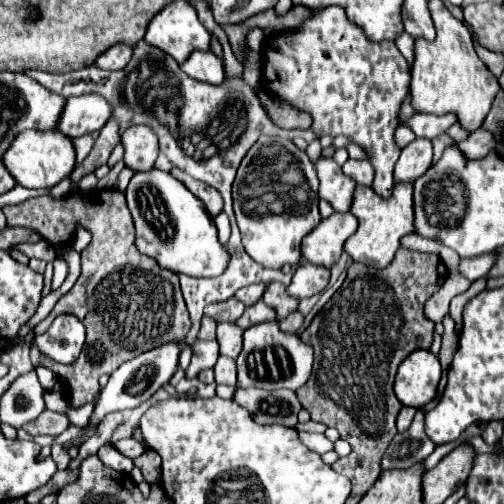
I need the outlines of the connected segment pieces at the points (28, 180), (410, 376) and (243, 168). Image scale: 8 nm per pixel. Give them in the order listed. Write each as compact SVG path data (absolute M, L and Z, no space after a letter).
M24 130L14 138L8 152L4 152L2 156L2 162L12 174L12 178L16 180L16 184L24 188L36 188L36 190L40 188L50 190L58 182L68 178L70 172L74 170L74 160L76 160L76 154L74 154L72 140L62 136L62 132L56 132L56 130L44 130L44 132Z
M416 350L398 368L394 392L404 406L422 408L436 396L440 382L440 360L430 350Z
M260 136L238 168L232 196L248 256L264 268L298 264L302 258L300 240L322 220L318 212L318 176L306 152L298 150L290 140Z

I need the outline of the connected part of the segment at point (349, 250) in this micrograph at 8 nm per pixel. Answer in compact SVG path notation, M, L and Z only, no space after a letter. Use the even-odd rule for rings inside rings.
M396 184L392 198L388 198L388 200L376 196L376 192L368 186L356 186L350 212L358 218L358 230L346 240L344 252L354 262L368 264L374 268L386 268L394 260L394 256L400 248L400 240L406 234L414 232L412 184Z

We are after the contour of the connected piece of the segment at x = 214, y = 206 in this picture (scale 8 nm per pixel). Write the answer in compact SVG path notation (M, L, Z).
M172 168L170 172L172 172L172 176L178 178L190 192L194 192L196 198L202 200L204 208L208 210L208 214L210 214L212 218L222 212L222 198L220 198L220 194L218 194L214 188L210 188L210 186L198 182L198 180L194 180L192 176L188 176L186 172L182 172L182 170L178 170L178 168Z

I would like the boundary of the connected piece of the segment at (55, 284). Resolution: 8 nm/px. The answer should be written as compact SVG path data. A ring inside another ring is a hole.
M62 258L54 260L52 264L54 264L54 276L52 276L52 288L50 290L56 290L56 288L60 288L60 284L64 282L64 278L68 274L68 266L66 266L66 262Z

